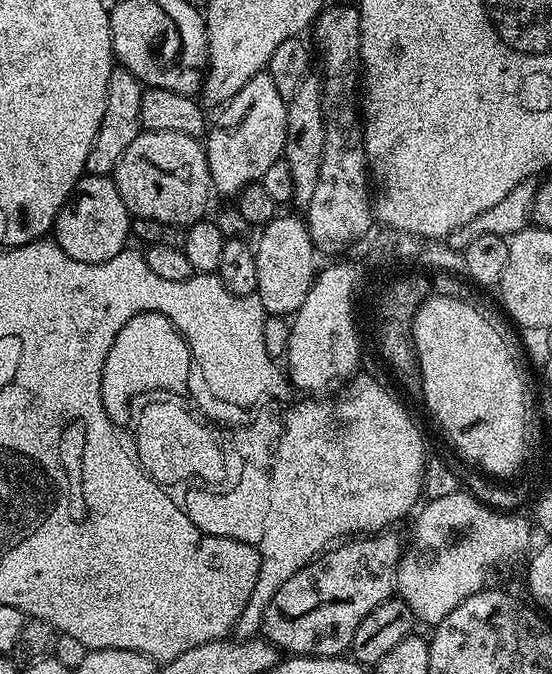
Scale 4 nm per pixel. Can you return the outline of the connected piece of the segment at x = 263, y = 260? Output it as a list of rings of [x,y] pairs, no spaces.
[[[278,214],[269,224],[259,229],[260,241],[255,241],[256,265],[258,266],[258,286],[256,295],[260,297],[265,313],[269,316],[291,317],[306,302],[310,286],[318,272],[318,253],[312,244],[307,223],[296,216]]]

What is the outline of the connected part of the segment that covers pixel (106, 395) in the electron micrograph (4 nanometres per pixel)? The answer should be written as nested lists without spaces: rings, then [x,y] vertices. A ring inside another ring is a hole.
[[[154,314],[154,322],[150,322],[150,328],[127,328],[122,326],[118,338],[114,338],[114,346],[106,354],[106,362],[102,370],[102,402],[109,420],[113,425],[120,426],[124,419],[129,419],[130,409],[133,407],[132,399],[143,392],[148,394],[180,394],[188,388],[188,371],[193,371],[192,354],[188,350],[188,343],[180,335],[179,327],[174,329],[172,344],[164,344],[164,332],[168,328],[162,326],[167,322],[164,316]],[[142,332],[158,332],[154,338],[154,344],[150,348],[148,338],[140,336]],[[164,391],[164,392],[160,392]],[[128,407],[129,412],[128,412]]]

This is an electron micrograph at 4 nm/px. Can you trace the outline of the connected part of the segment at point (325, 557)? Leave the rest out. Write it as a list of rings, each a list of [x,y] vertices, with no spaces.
[[[385,530],[379,534],[365,534],[349,539],[310,561],[298,574],[294,574],[270,598],[262,617],[262,636],[269,644],[288,654],[298,656],[340,656],[352,646],[352,639],[362,626],[362,618],[374,610],[383,600],[393,595],[396,582],[396,570],[400,566],[402,540],[395,536],[395,531]]]

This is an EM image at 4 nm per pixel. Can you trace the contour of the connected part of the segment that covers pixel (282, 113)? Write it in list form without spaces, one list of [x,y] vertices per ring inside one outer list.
[[[262,70],[221,108],[220,117],[213,124],[211,121],[206,132],[208,173],[212,188],[232,198],[246,185],[263,181],[266,170],[283,157],[288,105],[267,71]]]

